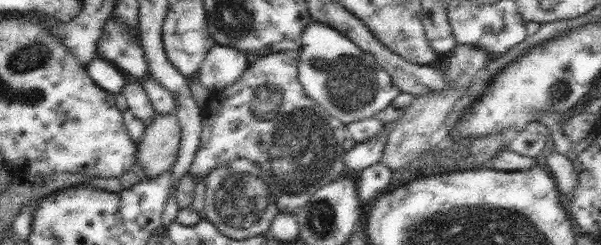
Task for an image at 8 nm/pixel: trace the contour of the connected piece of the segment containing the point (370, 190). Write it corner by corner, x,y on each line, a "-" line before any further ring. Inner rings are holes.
379,161
356,174
362,205
375,201
381,193
387,191
387,185
391,181
391,168
387,165
387,162

